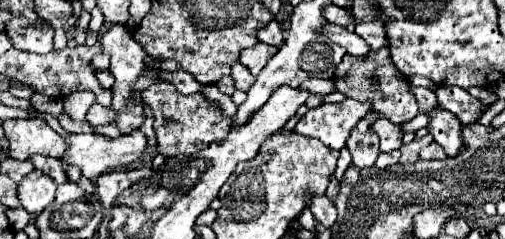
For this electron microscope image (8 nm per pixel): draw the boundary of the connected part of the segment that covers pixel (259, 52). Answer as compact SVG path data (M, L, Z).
M257 42L255 46L251 46L251 48L247 48L247 50L241 52L239 62L241 62L245 68L249 68L249 72L251 72L253 76L259 76L259 72L265 68L267 60L271 60L271 56L273 56L275 52L277 52L275 46L267 46L267 44Z

